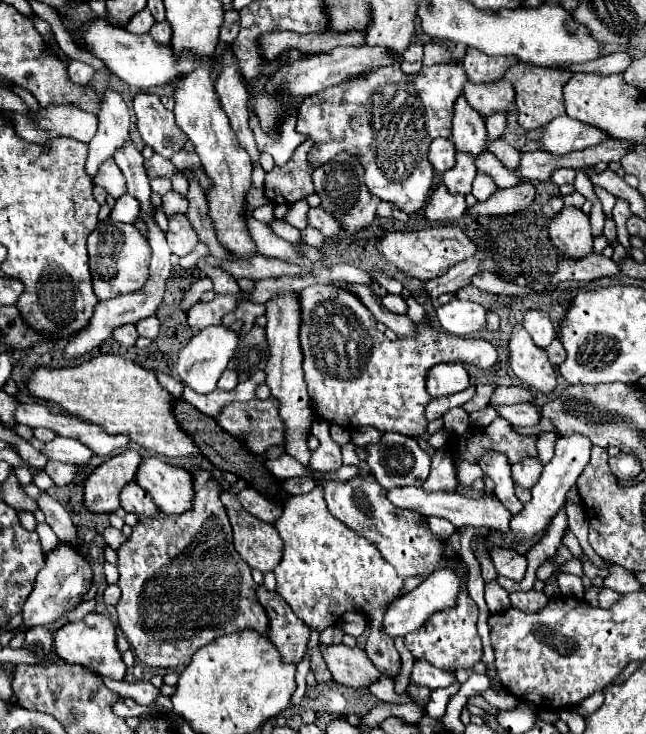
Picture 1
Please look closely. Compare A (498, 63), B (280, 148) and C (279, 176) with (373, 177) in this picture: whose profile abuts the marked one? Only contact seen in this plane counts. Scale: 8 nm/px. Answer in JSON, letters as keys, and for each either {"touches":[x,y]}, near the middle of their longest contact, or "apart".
{"A":{"touches":[464,71]},"B":{"touches":[299,131]},"C":{"touches":[311,151]}}

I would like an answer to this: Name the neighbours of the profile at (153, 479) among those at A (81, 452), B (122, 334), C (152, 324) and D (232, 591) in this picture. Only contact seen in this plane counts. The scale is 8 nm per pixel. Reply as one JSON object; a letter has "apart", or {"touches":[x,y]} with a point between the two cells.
{"A":"apart","B":"apart","C":"apart","D":{"touches":[191,501]}}

